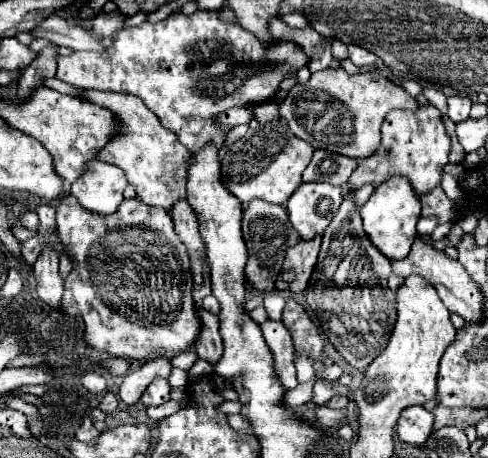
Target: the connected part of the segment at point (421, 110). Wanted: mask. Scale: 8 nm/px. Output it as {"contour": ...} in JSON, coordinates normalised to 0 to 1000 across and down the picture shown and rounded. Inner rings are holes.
{"contour":[[[889,229],[857,234],[857,242],[824,242],[807,238],[791,251],[783,269],[783,321],[770,330],[770,338],[734,352],[730,373],[713,391],[713,417],[734,417],[750,400],[775,408],[791,400],[799,386],[832,386],[848,413],[848,421],[861,430],[877,417],[885,417],[893,404],[902,404],[910,382],[910,360],[918,356],[922,334],[922,299],[914,290],[914,277],[906,269],[902,242]]]}

